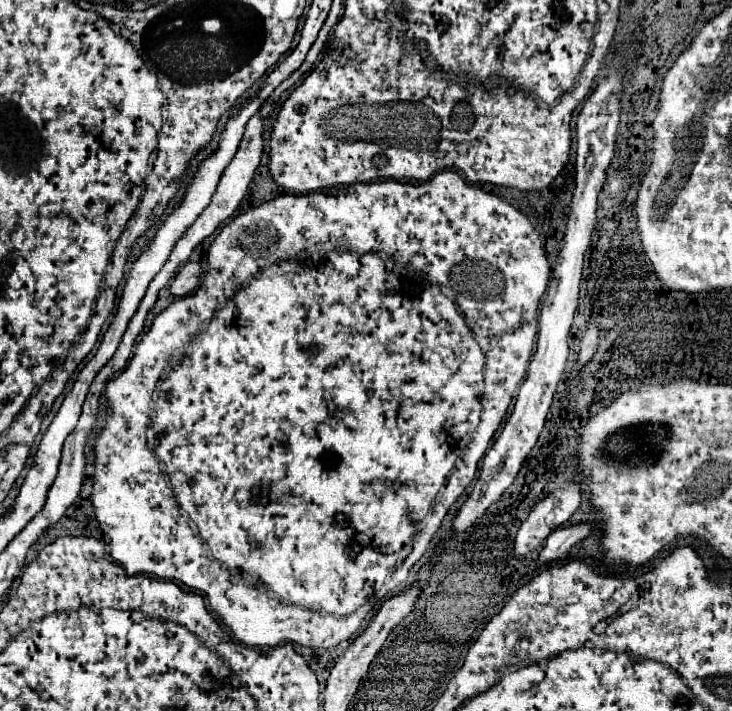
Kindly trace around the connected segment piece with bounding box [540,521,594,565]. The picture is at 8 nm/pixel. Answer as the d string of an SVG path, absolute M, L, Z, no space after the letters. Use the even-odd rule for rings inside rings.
M582 521L578 525L568 525L568 527L558 527L548 539L544 549L540 551L540 563L550 563L558 557L562 557L570 547L586 539L594 531L594 523Z

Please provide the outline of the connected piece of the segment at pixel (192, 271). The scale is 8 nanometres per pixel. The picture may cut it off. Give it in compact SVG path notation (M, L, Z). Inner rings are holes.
M184 263L178 271L176 271L176 277L170 285L170 293L174 297L186 297L190 295L200 283L200 263Z

